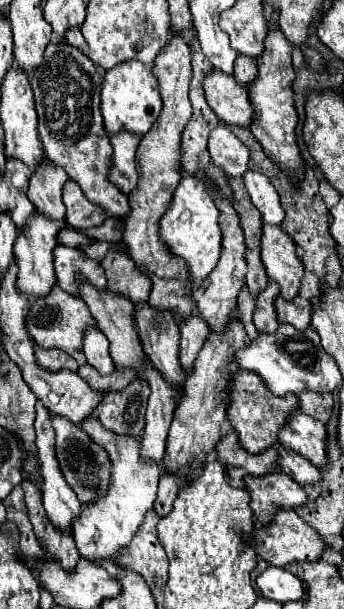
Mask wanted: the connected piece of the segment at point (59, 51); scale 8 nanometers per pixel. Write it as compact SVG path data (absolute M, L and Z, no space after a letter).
M52 37L44 51L44 63L28 75L34 91L36 111L38 111L38 133L52 165L62 167L72 181L80 185L86 199L104 209L108 217L126 217L130 211L128 197L120 193L108 181L112 147L108 133L102 127L100 115L100 87L102 77L96 65L76 47Z

